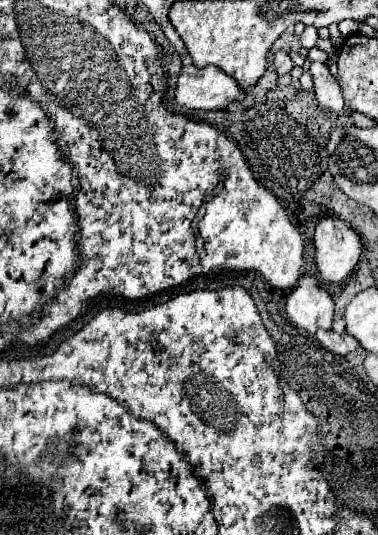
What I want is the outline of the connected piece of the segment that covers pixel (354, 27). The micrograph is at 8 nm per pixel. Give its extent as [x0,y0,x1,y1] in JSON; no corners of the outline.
[338,19,361,38]

